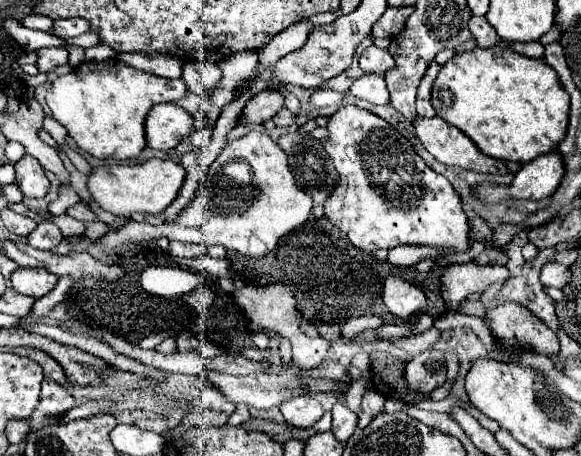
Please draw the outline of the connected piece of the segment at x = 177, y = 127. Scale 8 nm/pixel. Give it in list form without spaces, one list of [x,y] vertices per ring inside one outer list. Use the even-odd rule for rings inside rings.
[[[156,104],[150,108],[144,122],[146,144],[154,150],[176,148],[182,138],[190,134],[192,126],[194,118],[184,108],[176,104]]]

